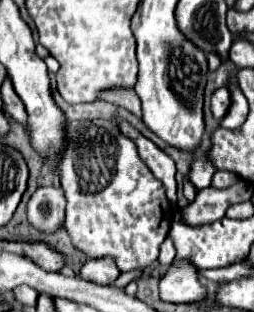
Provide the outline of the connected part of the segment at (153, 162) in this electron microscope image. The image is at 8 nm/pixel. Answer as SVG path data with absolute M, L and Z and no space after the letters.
M117 121L121 131L125 131L125 135L129 135L139 149L141 159L147 163L147 167L153 171L153 175L165 185L167 189L167 199L175 205L177 203L177 183L175 183L175 163L173 159L163 153L155 143L151 143L147 137L143 137L141 133L137 133L127 121Z

